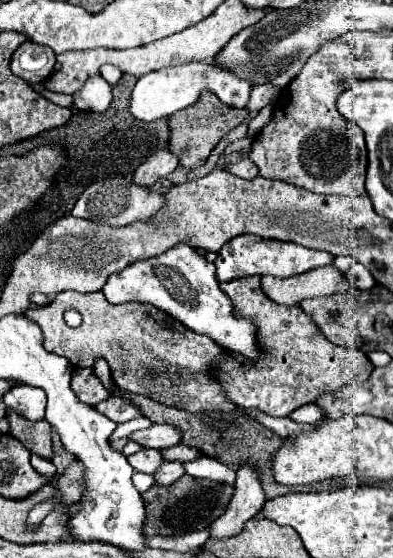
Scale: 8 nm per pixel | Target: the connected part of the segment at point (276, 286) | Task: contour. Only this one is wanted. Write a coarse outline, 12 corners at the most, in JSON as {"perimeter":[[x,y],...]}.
{"perimeter":[[333,264],[293,278],[263,278],[265,294],[283,306],[347,292]]}

